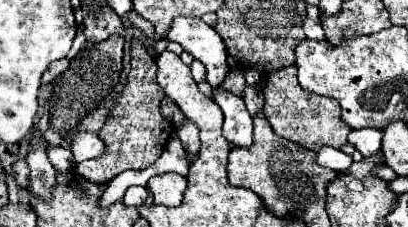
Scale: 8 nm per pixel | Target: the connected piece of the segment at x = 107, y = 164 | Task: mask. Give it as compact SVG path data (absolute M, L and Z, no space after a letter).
M139 39L131 43L131 73L123 93L117 99L111 119L99 131L99 137L105 141L107 151L91 161L81 161L75 165L75 171L91 183L105 185L125 169L145 169L161 157L161 151L167 143L167 135L173 133L169 123L163 123L159 113L159 103L165 97L161 85L157 83L157 65L149 51Z

